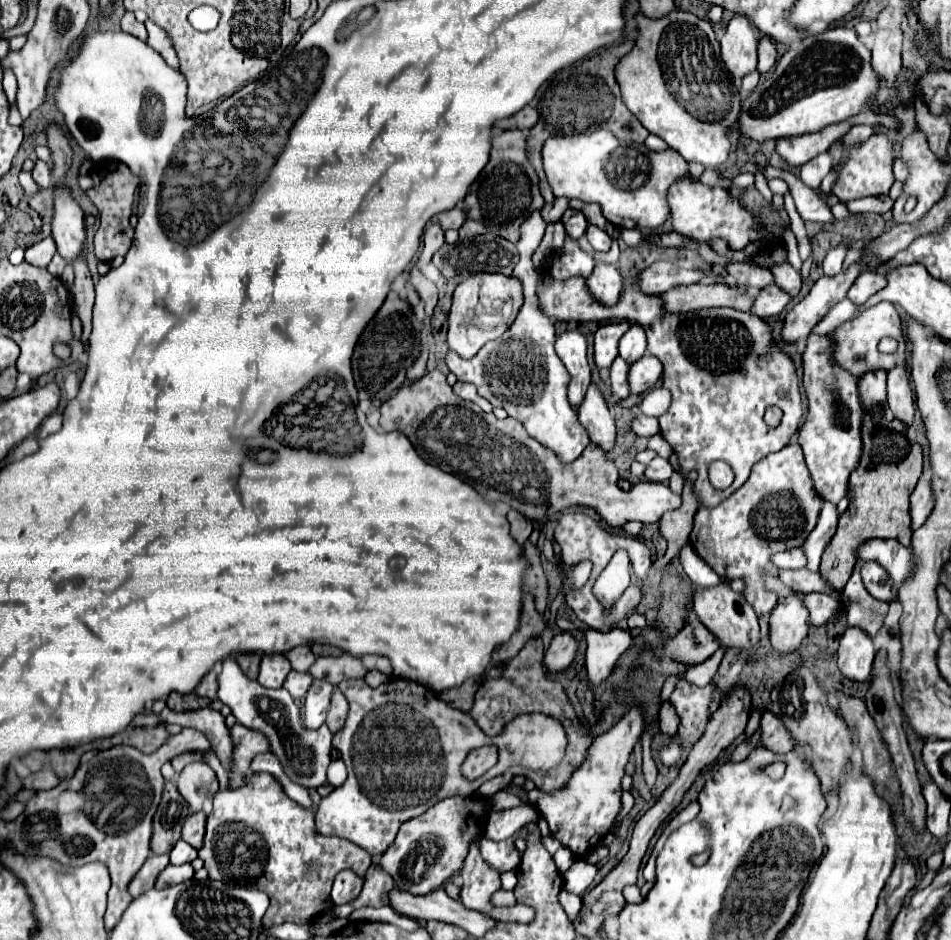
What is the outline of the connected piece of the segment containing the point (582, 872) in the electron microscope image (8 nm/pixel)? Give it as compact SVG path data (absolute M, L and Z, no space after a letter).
M575 859L575 863L569 867L569 871L563 873L563 881L565 881L563 889L573 895L583 895L583 891L587 891L589 885L593 883L595 875L597 875L595 865Z

